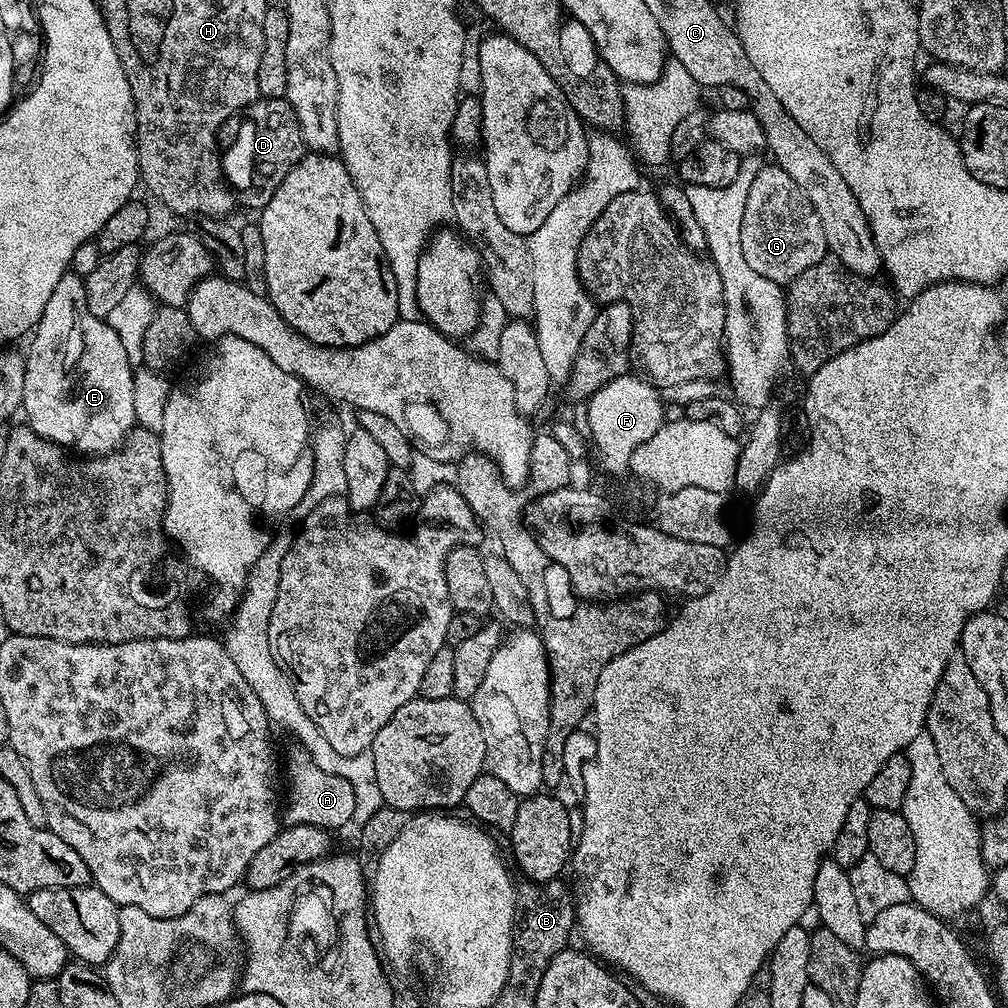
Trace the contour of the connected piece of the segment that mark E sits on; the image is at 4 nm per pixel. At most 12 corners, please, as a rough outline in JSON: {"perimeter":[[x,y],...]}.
{"perimeter":[[62,274],[24,356],[22,415],[107,456],[138,424],[118,334]]}

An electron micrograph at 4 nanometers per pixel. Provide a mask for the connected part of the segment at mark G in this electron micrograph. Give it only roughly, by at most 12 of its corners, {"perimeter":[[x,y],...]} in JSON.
{"perimeter":[[775,162],[747,181],[742,255],[791,285],[829,255],[814,206]]}

